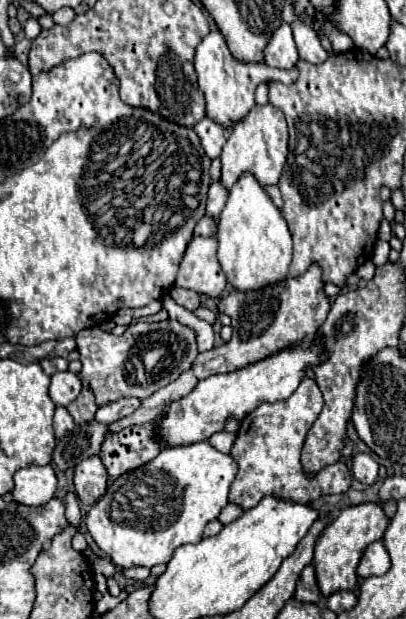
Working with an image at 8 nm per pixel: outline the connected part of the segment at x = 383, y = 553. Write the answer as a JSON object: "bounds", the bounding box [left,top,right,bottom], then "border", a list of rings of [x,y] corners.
{"bounds":[358,541,390,577],"border":[[[374,541],[366,553],[362,555],[362,561],[358,565],[360,577],[372,577],[372,575],[384,575],[390,569],[390,555],[382,541]]]}

